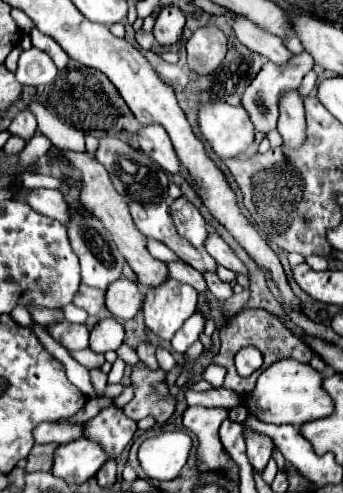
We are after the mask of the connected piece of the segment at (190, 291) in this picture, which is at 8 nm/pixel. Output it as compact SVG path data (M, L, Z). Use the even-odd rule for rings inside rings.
M167 278L159 286L149 286L143 298L143 314L147 328L169 342L175 330L195 312L197 290L193 286L183 286L173 278Z

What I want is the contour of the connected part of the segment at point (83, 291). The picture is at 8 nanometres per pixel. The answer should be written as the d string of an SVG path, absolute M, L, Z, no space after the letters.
M79 286L79 292L75 294L73 298L73 304L83 308L89 316L101 316L103 310L105 310L105 304L103 304L103 296L105 292L103 290L95 290L91 286Z

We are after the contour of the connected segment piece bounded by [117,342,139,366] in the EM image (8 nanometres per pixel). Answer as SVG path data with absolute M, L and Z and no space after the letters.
M123 342L123 346L119 346L119 350L117 350L117 356L119 358L123 358L127 364L137 364L139 362L139 356L135 354L135 350L127 344L127 342Z

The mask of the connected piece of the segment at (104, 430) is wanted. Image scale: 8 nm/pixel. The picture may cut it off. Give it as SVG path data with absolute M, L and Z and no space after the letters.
M107 406L95 418L85 422L85 436L91 442L99 442L107 456L117 458L123 448L133 440L137 430L137 422L127 418L121 408Z

